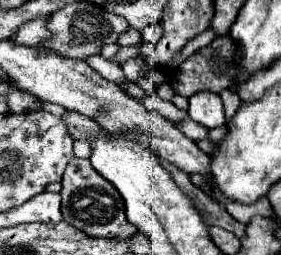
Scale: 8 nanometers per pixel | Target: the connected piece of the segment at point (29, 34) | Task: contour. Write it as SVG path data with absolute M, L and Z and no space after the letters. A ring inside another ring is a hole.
M36 18L32 22L26 22L18 30L16 42L24 44L24 46L38 46L42 40L46 40L50 36L46 30L46 22L48 22L48 18Z

